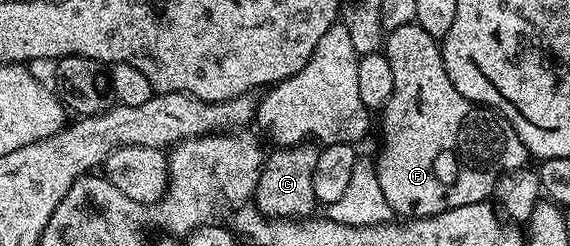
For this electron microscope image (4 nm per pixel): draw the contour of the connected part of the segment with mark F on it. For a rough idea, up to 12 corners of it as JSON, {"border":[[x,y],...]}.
{"border":[[389,30],[376,172],[402,219],[480,203],[528,154],[448,79]]}

